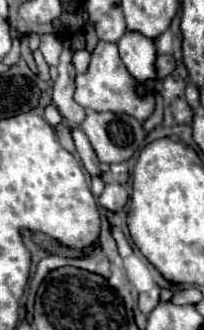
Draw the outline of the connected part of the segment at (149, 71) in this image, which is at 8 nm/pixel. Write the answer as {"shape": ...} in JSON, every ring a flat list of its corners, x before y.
{"shape":[[126,31,124,37,118,41,120,57,124,65,128,67,130,75,134,75,140,83,138,93,144,93,144,81,146,79,156,79,154,63,156,63,156,47,154,41,144,37,138,31]]}

